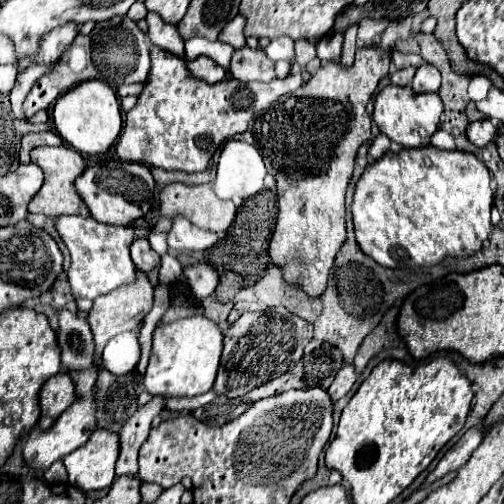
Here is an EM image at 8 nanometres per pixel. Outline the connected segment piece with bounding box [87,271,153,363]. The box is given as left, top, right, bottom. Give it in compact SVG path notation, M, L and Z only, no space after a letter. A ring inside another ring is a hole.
M143 271L137 273L137 281L133 285L119 287L113 293L101 295L93 301L87 321L91 325L91 333L93 333L93 341L95 341L95 349L97 349L97 363L101 363L101 353L103 353L103 347L107 345L107 341L123 331L139 329L143 325L145 315L151 311L151 307L153 307L153 287Z

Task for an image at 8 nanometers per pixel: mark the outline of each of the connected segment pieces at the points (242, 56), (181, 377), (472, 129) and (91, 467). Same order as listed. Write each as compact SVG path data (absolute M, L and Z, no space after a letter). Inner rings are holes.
M247 45L235 49L231 57L231 75L239 81L263 81L275 79L275 61L271 61L263 49L249 49Z
M193 315L171 323L157 323L153 331L153 347L145 373L145 389L153 395L181 397L207 393L217 375L219 359L223 351L223 333L211 319Z
M481 119L481 121L473 121L467 127L467 137L473 145L477 147L485 147L487 143L491 143L495 139L495 125L489 119Z
M97 427L85 445L63 459L69 473L69 483L83 491L109 487L115 479L117 453L119 435Z

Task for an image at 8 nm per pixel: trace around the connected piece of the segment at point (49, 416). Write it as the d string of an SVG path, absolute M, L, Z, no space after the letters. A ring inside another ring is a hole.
M59 371L53 375L49 381L45 381L41 393L39 393L39 407L41 407L41 417L39 417L39 427L45 431L53 425L53 421L77 399L75 395L75 385L71 377L65 371Z

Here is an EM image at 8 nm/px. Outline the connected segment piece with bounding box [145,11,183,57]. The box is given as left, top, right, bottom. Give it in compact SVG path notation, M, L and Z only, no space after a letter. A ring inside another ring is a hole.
M149 11L147 17L147 37L151 39L153 45L169 51L169 53L177 53L179 57L183 57L183 39L177 31L175 25L167 25L157 13Z

